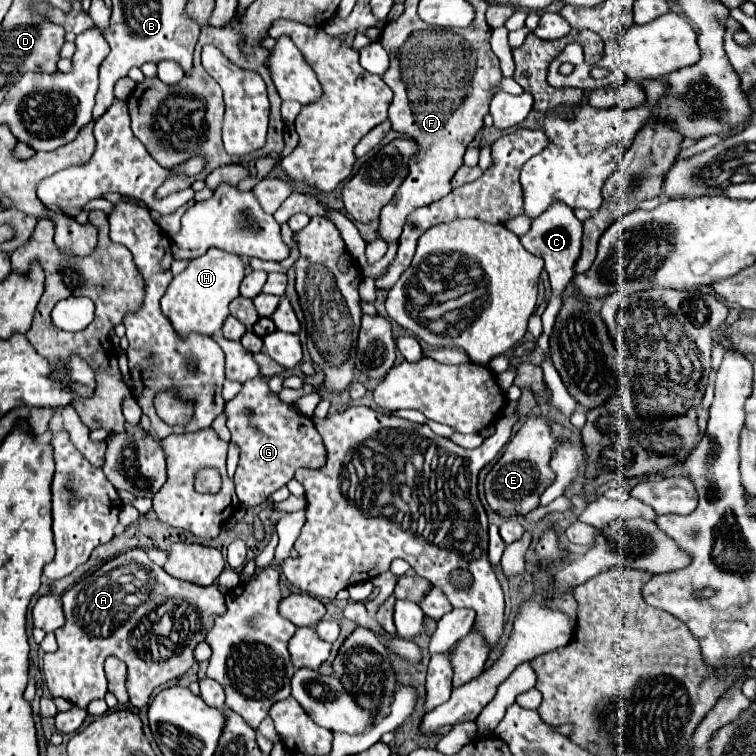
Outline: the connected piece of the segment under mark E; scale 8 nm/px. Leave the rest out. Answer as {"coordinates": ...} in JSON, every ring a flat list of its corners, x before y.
{"coordinates":[[533,416,523,422,519,432,505,446,505,452,499,458,499,462,485,478,485,496,493,512,509,518,515,514,527,514,537,508,539,496,555,480,555,472,549,466,555,444,555,434,551,432,551,426,543,416]]}

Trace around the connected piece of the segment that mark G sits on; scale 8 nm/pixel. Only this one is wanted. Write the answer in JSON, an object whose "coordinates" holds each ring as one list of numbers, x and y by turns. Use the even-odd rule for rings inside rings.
{"coordinates":[[257,376,243,384,243,390,225,404,227,428,231,430,231,442,241,448,239,466,235,472,235,488,245,508,259,506,273,492,293,478,297,468,319,470,327,462,327,448,313,426,313,420,301,416,293,406,269,394,267,382]]}

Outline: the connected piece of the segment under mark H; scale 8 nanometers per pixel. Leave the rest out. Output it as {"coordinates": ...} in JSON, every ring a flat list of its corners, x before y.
{"coordinates":[[209,248,207,254,191,260,187,268,171,280,165,296,161,298,161,310,181,336,187,336,189,332,211,336,221,330,225,318,229,316,229,302,239,296,239,284,243,278,245,264,241,256,219,248]]}

